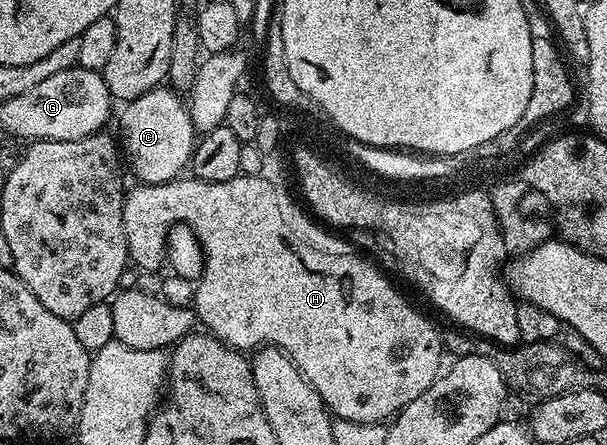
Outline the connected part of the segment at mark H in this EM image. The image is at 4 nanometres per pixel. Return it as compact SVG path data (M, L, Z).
M178 176L170 182L135 186L134 190L132 187L126 193L123 207L123 224L129 245L130 263L134 267L136 265L146 266L149 270L157 270L160 266L162 268L166 261L165 241L168 239L169 230L177 223L189 226L205 253L205 270L195 282L197 295L191 301L200 325L210 335L240 352L252 352L263 346L279 347L296 364L299 372L303 372L303 376L315 388L315 392L319 392L319 396L337 418L348 422L357 422L361 426L384 423L400 414L404 406L411 404L411 400L423 396L423 392L427 392L427 388L431 388L433 381L442 373L442 331L433 327L371 263L364 262L364 257L360 253L354 258L325 258L325 254L313 254L313 250L301 250L301 254L297 254L297 250L289 250L289 246L285 246L285 238L281 238L281 222L277 222L277 197L279 194L278 191L273 191L272 184L265 179L265 176L238 176L231 180L223 180L223 184L211 184L192 176Z

